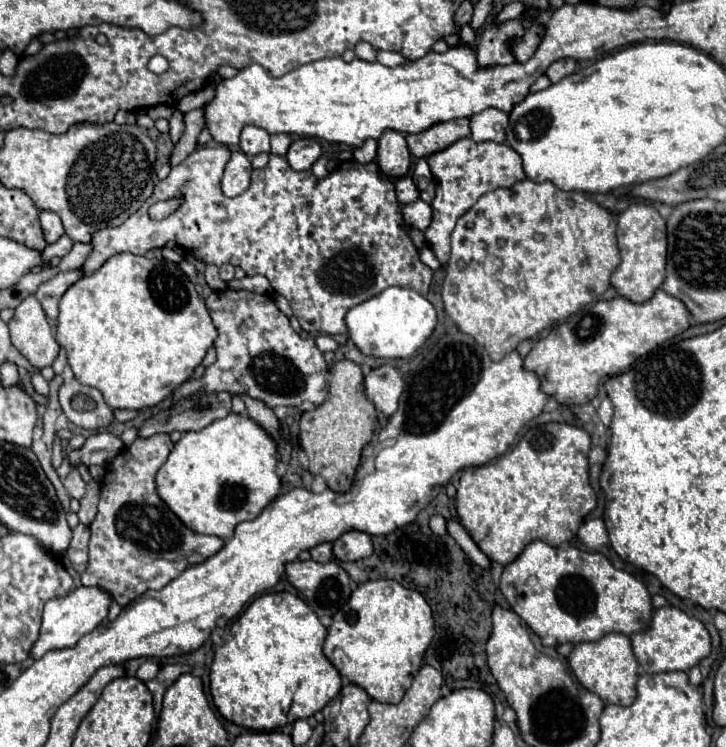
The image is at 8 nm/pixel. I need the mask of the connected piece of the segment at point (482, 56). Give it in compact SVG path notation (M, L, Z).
M507 21L501 25L489 25L477 39L477 65L479 67L495 67L495 65L511 65L515 57L507 47L507 39L519 37L523 33L521 21Z

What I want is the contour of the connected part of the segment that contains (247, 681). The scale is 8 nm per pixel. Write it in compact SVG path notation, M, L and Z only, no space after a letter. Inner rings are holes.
M265 593L257 597L239 619L225 631L223 645L215 651L209 671L209 691L217 711L231 723L253 729L273 731L297 719L307 719L321 711L341 689L341 675L323 655L321 647L327 629L321 625L313 609L293 593Z

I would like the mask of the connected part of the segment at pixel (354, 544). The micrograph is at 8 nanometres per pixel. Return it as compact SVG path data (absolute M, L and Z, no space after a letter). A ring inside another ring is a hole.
M347 531L333 543L333 553L339 561L357 561L373 553L371 537L363 531Z

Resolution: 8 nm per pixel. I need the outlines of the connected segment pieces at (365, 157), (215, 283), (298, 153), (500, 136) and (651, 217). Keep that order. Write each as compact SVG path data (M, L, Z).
M367 139L359 149L353 151L353 157L359 163L371 163L375 159L375 153L377 153L377 141L375 139Z
M207 265L207 269L205 269L205 281L215 291L223 291L225 289L225 283L219 279L219 267L217 265Z
M299 137L291 143L287 151L287 161L295 171L311 169L311 165L321 157L321 145L311 137Z
M485 109L471 117L471 137L473 141L505 143L507 125L509 125L507 113L499 109Z
M631 203L617 223L617 245L621 253L621 265L611 275L611 285L617 293L633 303L645 303L661 287L665 279L665 257L667 257L667 233L665 219L655 207L645 203Z

